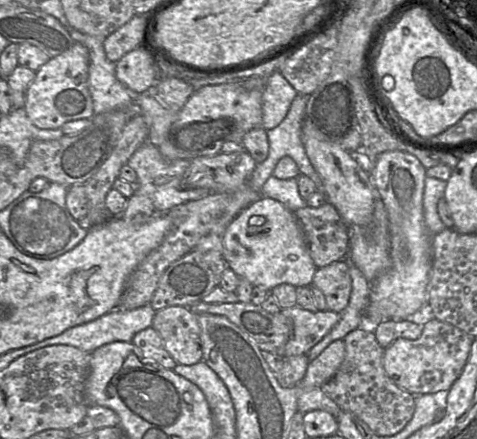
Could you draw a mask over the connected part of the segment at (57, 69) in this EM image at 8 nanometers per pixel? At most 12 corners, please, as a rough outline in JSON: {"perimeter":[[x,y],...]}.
{"perimeter":[[89,51],[50,57],[29,85],[34,126],[58,129],[95,114]]}

